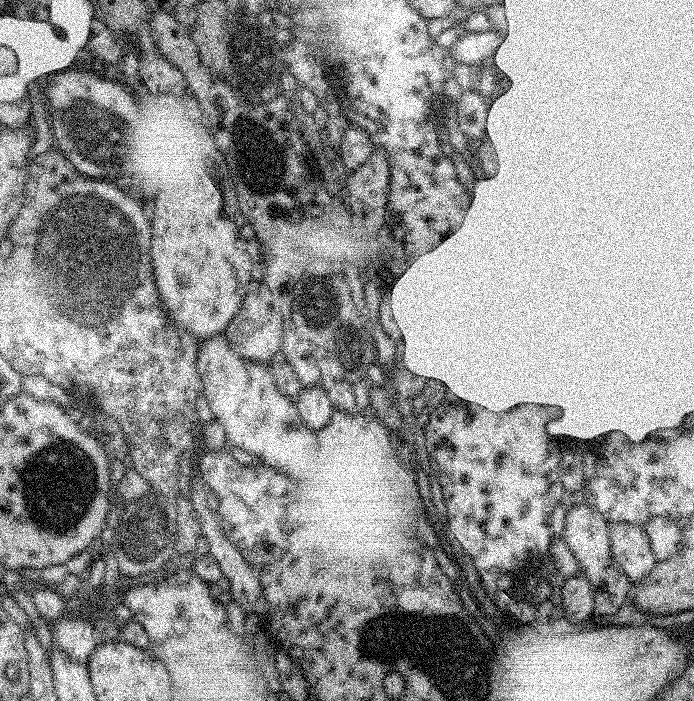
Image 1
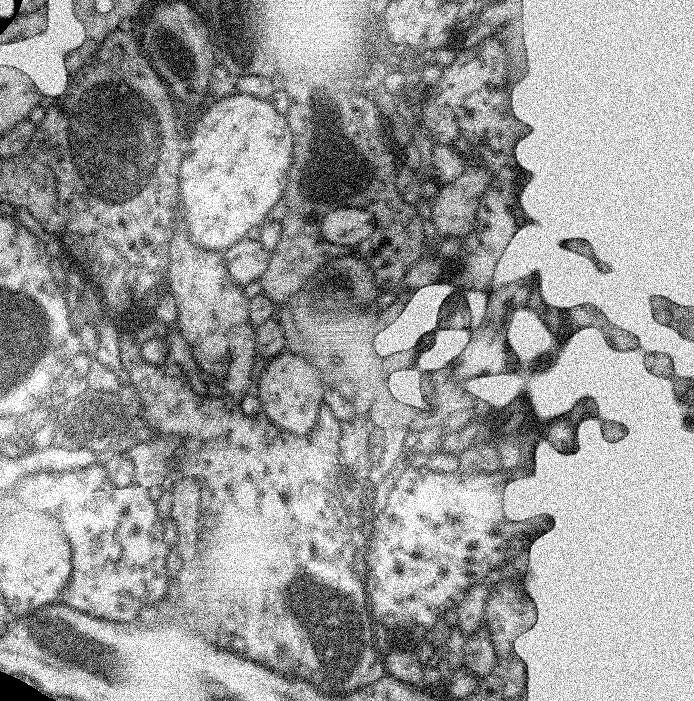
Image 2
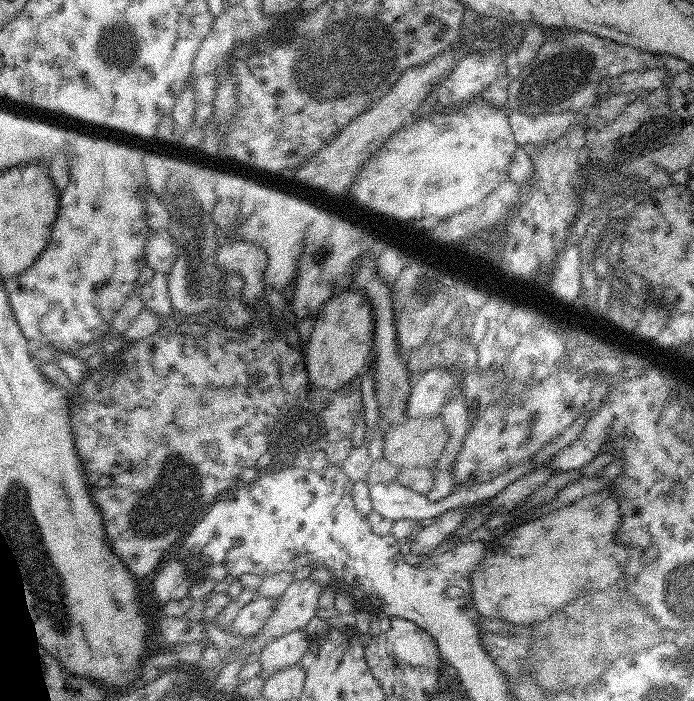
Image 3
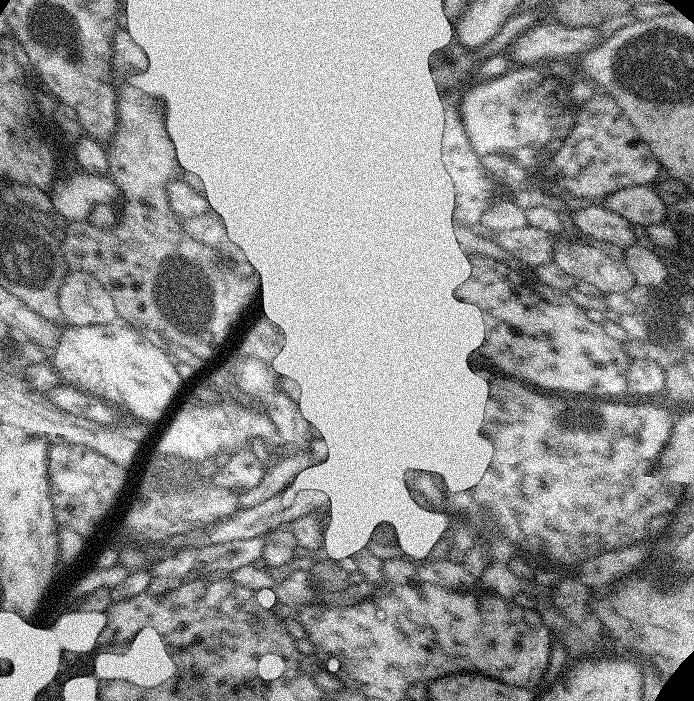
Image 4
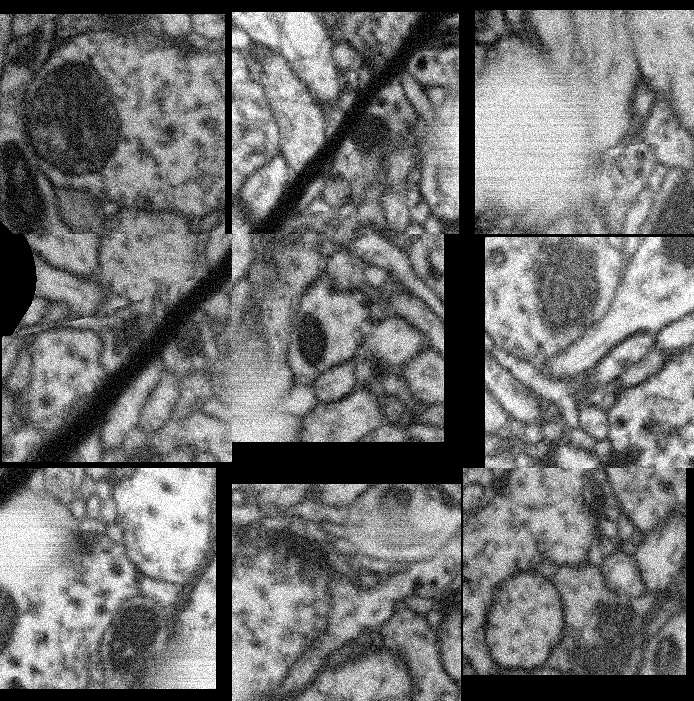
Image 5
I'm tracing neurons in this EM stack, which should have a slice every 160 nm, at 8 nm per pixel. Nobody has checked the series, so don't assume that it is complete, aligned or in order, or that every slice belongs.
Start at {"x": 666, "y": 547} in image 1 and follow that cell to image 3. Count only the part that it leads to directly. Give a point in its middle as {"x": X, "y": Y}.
{"x": 290, "y": 682}

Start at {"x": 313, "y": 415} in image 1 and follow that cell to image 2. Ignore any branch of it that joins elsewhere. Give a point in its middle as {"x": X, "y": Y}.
{"x": 270, "y": 342}

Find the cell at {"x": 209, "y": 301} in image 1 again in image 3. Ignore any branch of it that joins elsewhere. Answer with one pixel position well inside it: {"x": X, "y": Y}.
{"x": 446, "y": 162}

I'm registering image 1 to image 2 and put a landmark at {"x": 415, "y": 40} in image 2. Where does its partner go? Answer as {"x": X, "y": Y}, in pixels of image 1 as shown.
{"x": 297, "y": 0}

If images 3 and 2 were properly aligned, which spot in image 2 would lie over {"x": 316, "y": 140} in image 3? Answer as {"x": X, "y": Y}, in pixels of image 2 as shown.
{"x": 157, "y": 211}

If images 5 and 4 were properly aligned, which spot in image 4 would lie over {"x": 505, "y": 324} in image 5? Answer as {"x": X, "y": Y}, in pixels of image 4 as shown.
{"x": 235, "y": 471}

